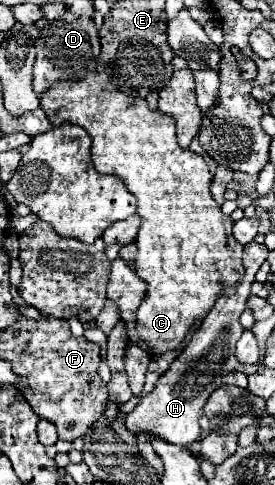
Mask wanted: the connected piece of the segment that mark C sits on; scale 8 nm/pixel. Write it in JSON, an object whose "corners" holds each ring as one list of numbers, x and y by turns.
{"corners":[[91,73,77,81,53,83,39,97,41,109,45,111,53,127,61,123,73,123,83,127,91,137,91,159,99,173,119,175,127,189,137,197,137,215,141,217,137,235,137,255,135,267,137,275,147,281,147,297,137,311,137,331,143,341,153,347,153,355,177,349,193,319,205,317,221,293,235,287,245,273,241,263,243,245,235,241,231,227,233,219,223,215,215,199,211,197,211,171,205,159,189,149,181,149,175,137,175,119,171,115,151,111,147,101,141,97,131,97,119,91,105,73]]}

